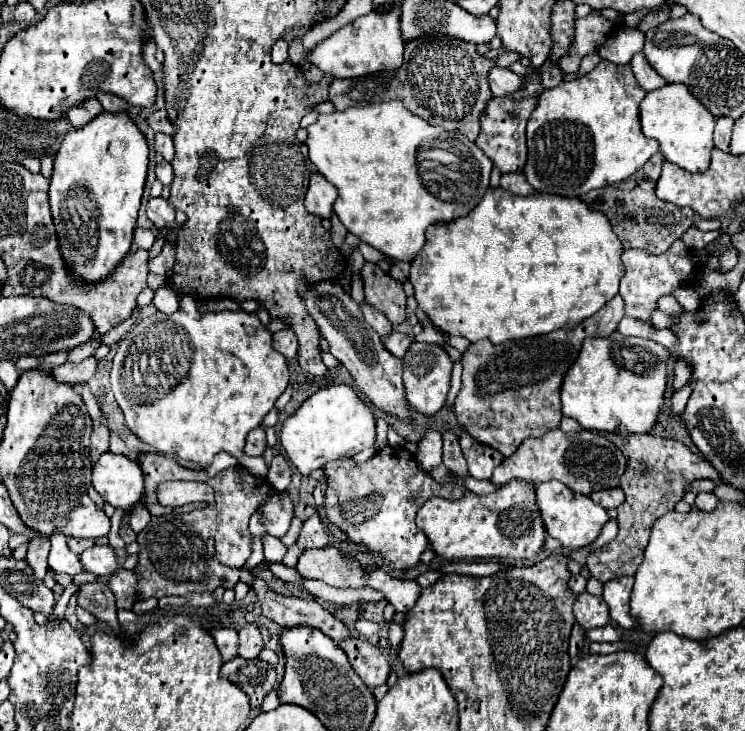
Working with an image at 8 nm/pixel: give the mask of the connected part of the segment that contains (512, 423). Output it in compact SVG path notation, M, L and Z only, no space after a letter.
M616 295L574 329L556 329L548 335L500 345L492 345L490 341L472 343L462 355L462 389L454 403L458 423L464 425L476 441L502 451L504 457L512 455L524 439L542 437L548 429L556 429L562 419L558 393L568 369L568 355L570 361L574 361L586 337L608 337L618 327L622 315L624 301Z

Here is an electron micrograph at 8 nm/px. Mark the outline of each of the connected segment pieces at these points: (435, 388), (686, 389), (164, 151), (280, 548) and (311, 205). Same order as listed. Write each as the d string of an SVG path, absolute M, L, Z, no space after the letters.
M412 343L404 355L404 391L406 401L424 417L434 417L446 403L450 389L450 371L452 359L444 351L444 347L434 343Z
M684 385L680 391L676 391L674 395L672 395L672 399L670 399L670 413L682 413L684 411L684 407L686 407L686 401L688 401L688 397L690 397L690 393L692 393L692 387L690 385Z
M156 133L156 151L166 159L172 161L174 157L174 139L164 133Z
M266 535L264 537L264 559L268 563L282 563L284 555L286 555L286 545L280 539Z
M314 173L310 177L310 187L306 191L304 205L310 213L316 213L318 217L330 217L332 215L332 205L336 201L336 189L330 185L320 173Z

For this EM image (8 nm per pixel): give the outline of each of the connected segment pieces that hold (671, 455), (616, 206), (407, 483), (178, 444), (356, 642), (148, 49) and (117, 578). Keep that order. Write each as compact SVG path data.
M618 431L614 433L598 433L610 439L626 457L628 465L624 475L620 477L620 487L626 493L626 501L618 507L618 535L614 541L604 545L602 549L596 549L588 555L586 567L590 569L592 577L608 583L616 577L634 575L638 565L644 559L644 549L650 539L650 531L656 519L660 519L664 513L674 511L674 505L682 499L686 485L690 485L696 479L710 479L716 485L722 485L720 473L706 461L704 457L692 453L686 445L674 439L664 439L656 435L622 435Z
M656 153L638 173L630 175L626 181L618 181L614 185L606 185L602 189L594 189L582 197L590 209L602 211L614 227L614 233L620 237L624 249L644 249L648 253L660 255L664 253L676 239L682 237L686 229L694 223L694 211L682 213L682 209L674 203L662 201L656 197L656 183L660 177L660 167L664 163L664 155Z
M444 431L444 465L454 473L454 479L448 483L436 483L430 473L418 467L418 461L406 447L386 445L364 463L354 463L352 459L330 461L324 465L328 477L328 489L324 493L326 517L342 529L350 541L374 551L386 567L410 569L428 547L428 537L416 527L416 511L430 497L462 497L466 493L464 479L468 477L468 467L458 437L452 431Z
M190 295L182 297L182 309L174 315L156 313L136 323L118 343L112 361L110 383L114 397L126 417L126 425L158 453L176 455L208 467L212 457L226 451L238 457L239 464L252 475L265 479L268 466L262 456L259 462L244 453L244 439L250 429L262 423L276 399L288 385L288 363L272 345L272 333L260 323L256 313L220 311L200 313Z
M358 637L342 639L338 645L348 655L350 665L354 667L354 671L358 673L358 677L370 689L386 683L388 673L390 673L390 665L388 665L386 657L382 655L382 651L378 647L370 645L364 639L358 639Z
M145 35L144 37L145 42L144 47L142 48L142 56L144 57L145 63L148 65L152 72L161 71L163 64L159 63L154 55L156 54L157 46L150 36Z
M122 567L108 581L108 587L116 595L116 607L118 609L132 609L134 603L140 601L136 595L136 577L134 575L136 575L136 571Z

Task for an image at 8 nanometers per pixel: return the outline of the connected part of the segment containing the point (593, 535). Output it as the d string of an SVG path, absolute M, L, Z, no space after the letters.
M560 481L536 483L536 493L538 493L538 509L542 513L542 519L546 521L548 535L558 539L568 549L580 549L592 545L598 539L602 527L610 519L606 509L602 509L602 505L596 505L588 495L574 493Z

